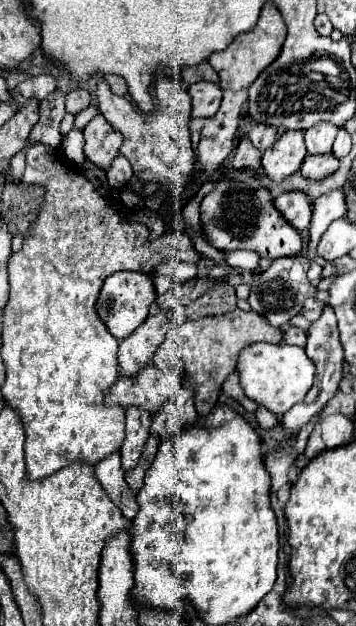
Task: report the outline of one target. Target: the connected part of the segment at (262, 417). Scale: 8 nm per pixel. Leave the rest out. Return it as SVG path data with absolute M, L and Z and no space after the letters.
M258 406L258 410L256 410L256 418L258 418L258 424L262 426L262 428L272 428L272 426L276 426L276 416L270 412L270 410L266 410L266 408L262 408L262 406Z

